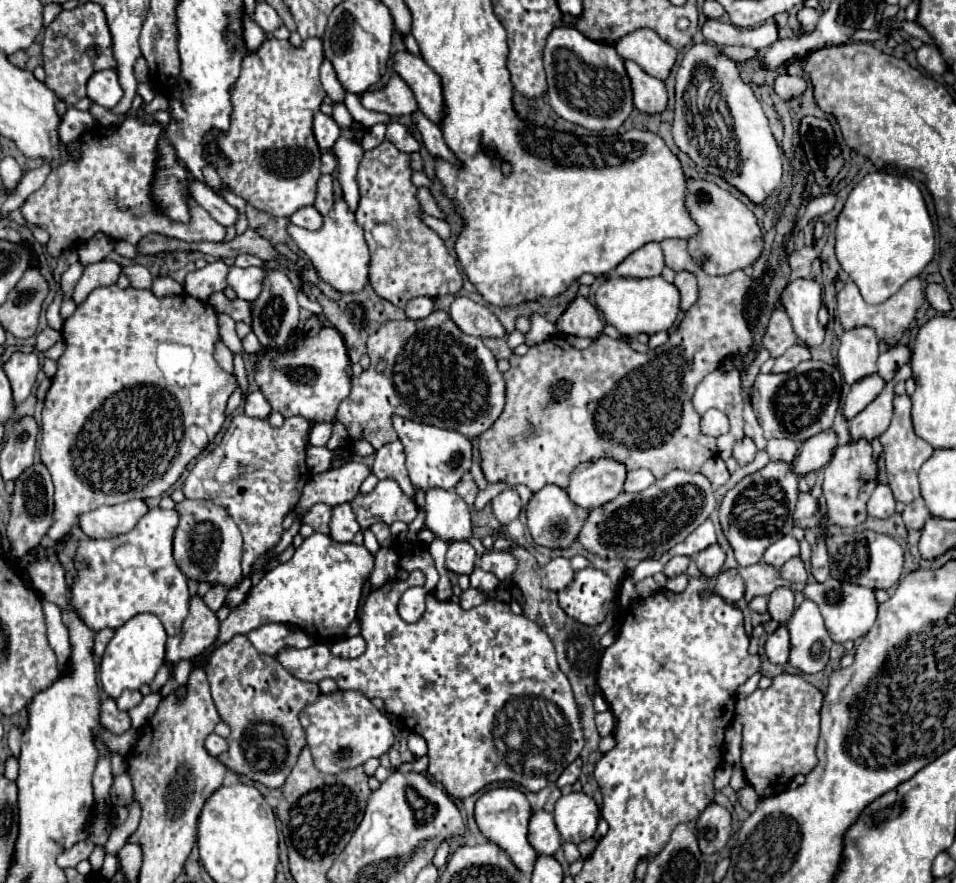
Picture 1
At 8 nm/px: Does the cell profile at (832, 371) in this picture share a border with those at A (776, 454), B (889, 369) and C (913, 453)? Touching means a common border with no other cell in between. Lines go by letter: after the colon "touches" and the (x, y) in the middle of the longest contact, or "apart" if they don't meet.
A: touches (784, 437)
B: apart
C: apart

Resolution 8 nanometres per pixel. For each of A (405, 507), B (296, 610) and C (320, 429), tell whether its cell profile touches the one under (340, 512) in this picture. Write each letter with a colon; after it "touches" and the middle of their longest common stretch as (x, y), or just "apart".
A: touches (355, 516)
B: touches (337, 541)
C: apart

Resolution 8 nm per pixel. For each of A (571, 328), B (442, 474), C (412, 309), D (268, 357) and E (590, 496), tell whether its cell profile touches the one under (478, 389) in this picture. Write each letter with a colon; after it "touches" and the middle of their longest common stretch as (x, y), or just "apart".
A: apart
B: touches (425, 424)
C: touches (421, 318)
D: touches (344, 398)
E: apart

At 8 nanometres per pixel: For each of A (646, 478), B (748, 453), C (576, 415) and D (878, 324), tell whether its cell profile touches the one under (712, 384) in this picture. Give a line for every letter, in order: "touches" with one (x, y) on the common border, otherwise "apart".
A: apart
B: touches (735, 443)
C: touches (695, 389)
D: apart

